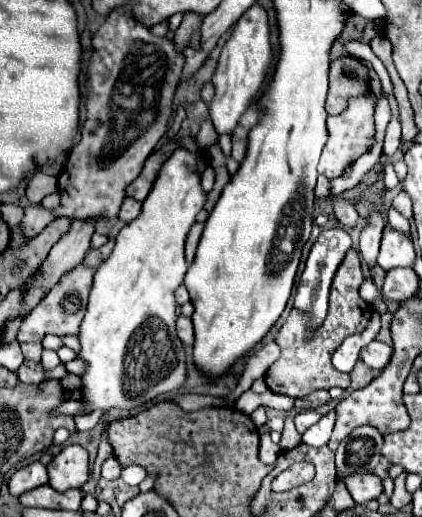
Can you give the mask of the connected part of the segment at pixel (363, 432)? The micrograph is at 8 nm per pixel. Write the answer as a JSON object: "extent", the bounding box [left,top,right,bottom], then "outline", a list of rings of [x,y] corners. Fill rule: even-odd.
{"extent":[336,426,382,480],"outline":[[[360,426],[348,434],[336,450],[338,478],[344,480],[356,472],[372,472],[380,460],[382,434],[372,426]]]}

